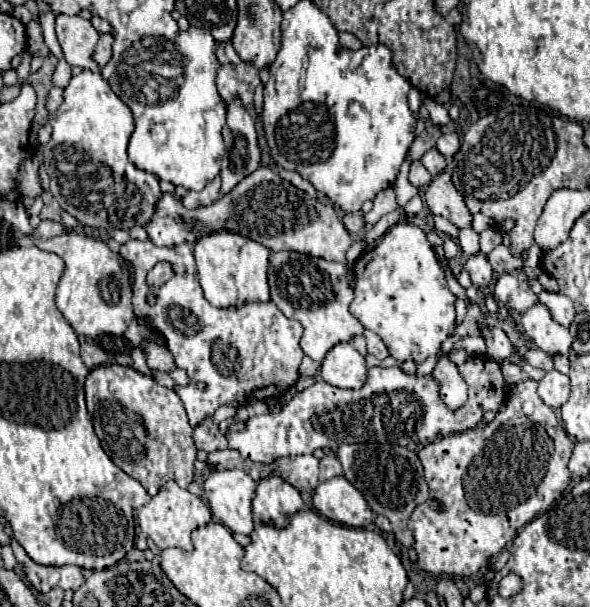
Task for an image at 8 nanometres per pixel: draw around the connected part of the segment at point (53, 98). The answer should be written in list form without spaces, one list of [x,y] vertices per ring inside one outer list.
[[[52,86],[52,90],[48,92],[48,100],[46,100],[46,110],[50,116],[56,114],[56,108],[60,106],[60,102],[62,102],[62,88]]]

